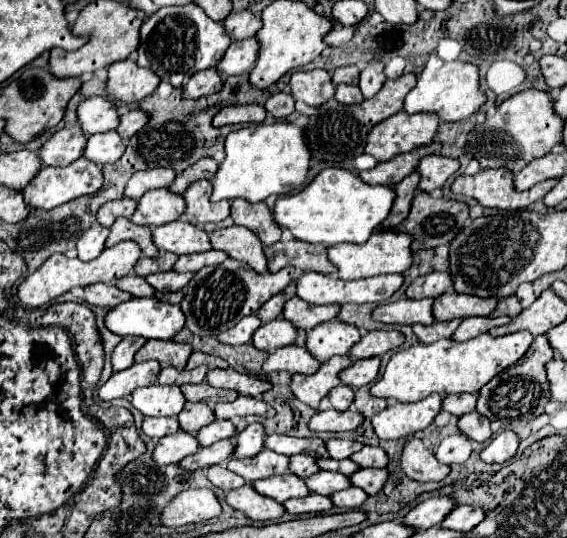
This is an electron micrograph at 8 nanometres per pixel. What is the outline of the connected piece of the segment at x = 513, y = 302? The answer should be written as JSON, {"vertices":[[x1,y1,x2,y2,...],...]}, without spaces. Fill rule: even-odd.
{"vertices":[[512,295,512,297,508,297,508,299,502,299,492,315,494,315,494,317,498,317,498,315,510,315,510,317,516,317,520,311,522,311,520,299,518,299,516,295]]}

